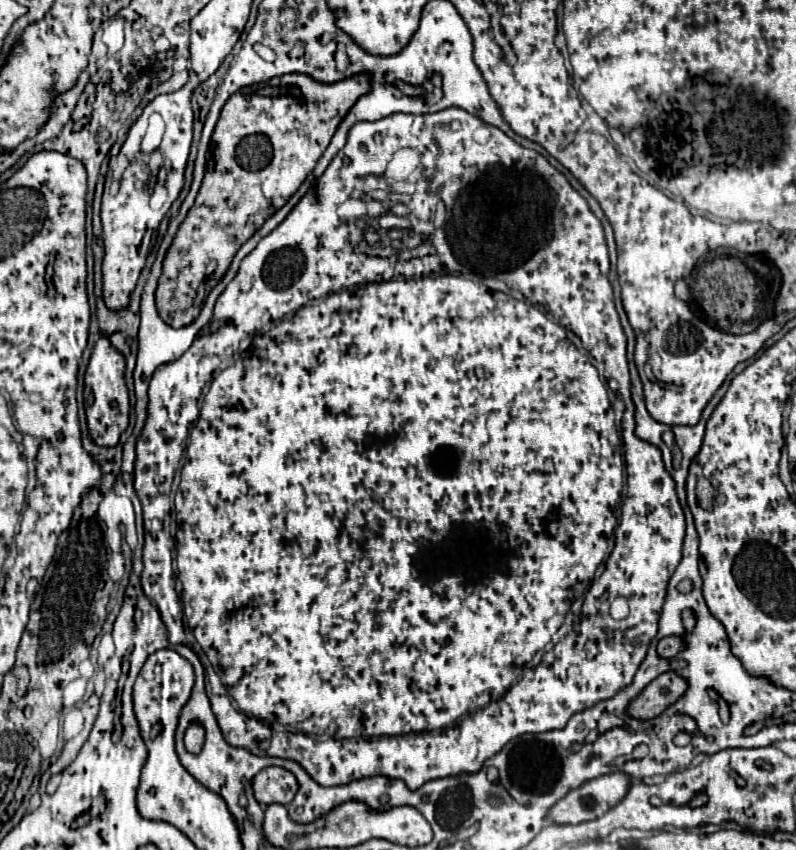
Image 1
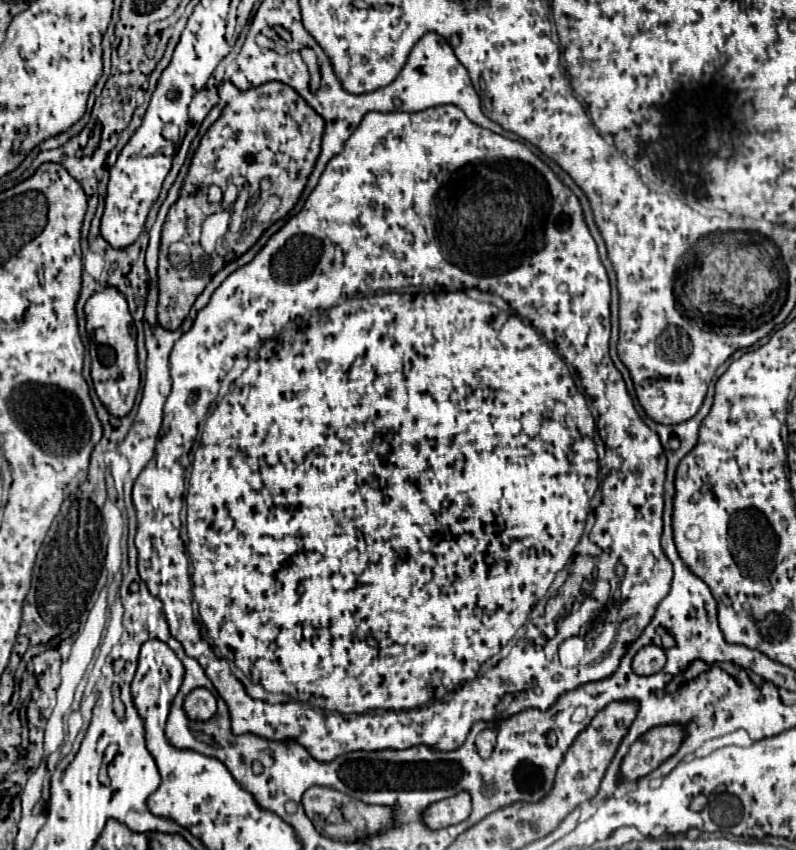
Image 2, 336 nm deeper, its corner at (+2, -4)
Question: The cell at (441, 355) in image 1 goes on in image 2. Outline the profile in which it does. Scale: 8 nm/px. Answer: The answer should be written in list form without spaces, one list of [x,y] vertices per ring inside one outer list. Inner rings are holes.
[[[436,106],[436,108],[428,108],[428,110],[422,110],[422,112],[410,112],[410,114],[408,114],[408,112],[388,112],[388,114],[382,114],[382,112],[368,112],[368,114],[366,114],[366,116],[364,116],[364,118],[362,118],[362,122],[360,122],[360,126],[358,126],[358,128],[356,128],[356,130],[354,130],[354,132],[352,132],[352,136],[350,136],[350,138],[348,138],[348,140],[346,140],[346,144],[344,144],[344,150],[342,150],[342,152],[340,152],[340,154],[338,154],[338,156],[334,156],[334,158],[332,158],[332,160],[330,160],[330,162],[328,162],[328,166],[326,166],[326,170],[324,170],[324,172],[322,172],[322,176],[320,176],[320,182],[318,182],[318,186],[316,186],[316,188],[314,188],[314,192],[312,192],[312,194],[310,194],[310,196],[308,196],[308,200],[306,200],[306,204],[304,204],[304,208],[302,208],[302,210],[300,210],[300,212],[298,212],[298,214],[296,214],[296,216],[292,216],[292,218],[290,218],[290,220],[288,220],[288,222],[286,222],[286,224],[284,224],[284,226],[282,226],[282,228],[280,228],[280,230],[278,230],[278,232],[276,232],[276,234],[274,234],[274,236],[272,236],[272,238],[270,238],[270,240],[268,240],[268,242],[266,242],[266,246],[264,246],[264,248],[262,248],[262,250],[260,250],[260,252],[258,252],[258,254],[256,254],[256,256],[254,256],[254,260],[252,260],[252,262],[250,262],[250,264],[246,264],[246,266],[242,266],[242,268],[238,268],[238,270],[236,270],[236,272],[232,272],[232,274],[230,274],[230,276],[228,276],[228,278],[226,278],[226,280],[224,280],[224,282],[222,282],[222,284],[220,284],[220,288],[218,288],[218,290],[216,290],[216,292],[214,292],[214,294],[212,294],[212,298],[210,298],[210,302],[208,302],[208,306],[206,306],[206,308],[202,308],[202,310],[200,310],[200,312],[198,312],[198,316],[196,316],[196,320],[194,320],[194,324],[192,324],[192,328],[190,328],[190,330],[188,330],[188,332],[186,332],[186,334],[184,334],[184,336],[182,336],[182,338],[180,338],[180,340],[178,340],[178,342],[176,342],[176,344],[174,344],[174,348],[172,348],[172,354],[170,354],[170,374],[172,374],[172,392],[170,392],[170,396],[168,396],[168,400],[166,400],[166,404],[164,404],[164,420],[162,420],[162,428],[160,428],[160,436],[158,436],[158,442],[156,442],[156,450],[154,450],[154,456],[152,456],[152,460],[150,460],[150,462],[148,462],[148,464],[146,464],[146,468],[144,468],[144,470],[142,470],[142,472],[140,472],[140,476],[138,476],[138,478],[136,478],[136,484],[134,484],[134,494],[132,494],[132,498],[134,498],[134,508],[136,508],[136,516],[138,516],[138,532],[136,532],[136,548],[138,548],[138,572],[140,572],[140,578],[142,578],[142,580],[144,580],[144,584],[146,584],[146,586],[148,586],[148,590],[150,590],[150,594],[152,594],[152,596],[156,596],[156,598],[160,598],[160,600],[162,600],[162,604],[164,604],[164,614],[166,614],[166,620],[168,620],[168,626],[170,626],[170,634],[172,634],[172,638],[176,638],[176,640],[178,640],[178,642],[180,642],[180,644],[182,644],[182,646],[184,646],[184,650],[186,650],[186,654],[188,654],[188,656],[190,656],[190,657],[192,657],[192,658],[196,658],[196,660],[198,660],[198,662],[200,662],[200,664],[202,664],[202,666],[204,666],[204,672],[206,672],[206,674],[208,674],[208,678],[210,678],[210,680],[212,680],[212,684],[214,684],[214,688],[216,688],[216,690],[218,690],[218,694],[220,694],[220,696],[222,696],[222,698],[224,698],[224,702],[226,702],[226,704],[228,704],[228,710],[230,710],[230,720],[232,720],[232,732],[234,732],[234,734],[240,734],[240,732],[244,732],[244,734],[252,734],[252,732],[254,732],[254,734],[256,734],[256,736],[264,736],[264,738],[268,738],[268,740],[294,740],[294,742],[298,742],[298,744],[300,744],[300,746],[304,746],[304,748],[306,748],[306,750],[308,750],[308,752],[310,752],[310,756],[312,756],[312,758],[314,758],[314,760],[318,760],[318,762],[332,762],[332,760],[334,760],[334,758],[338,758],[338,756],[342,756],[342,754],[348,754],[348,752],[356,752],[356,750],[366,750],[366,752],[374,752],[374,750],[386,750],[386,748],[390,748],[390,750],[406,750],[406,748],[412,748],[412,746],[418,746],[418,744],[426,744],[426,746],[428,746],[428,748],[432,748],[432,750],[438,750],[438,752],[450,752],[450,750],[456,750],[456,748],[460,748],[460,746],[462,746],[462,744],[464,744],[464,740],[466,740],[466,736],[468,736],[468,732],[470,732],[470,730],[472,730],[472,726],[474,726],[474,724],[476,724],[476,722],[492,722],[492,720],[496,720],[496,716],[498,716],[498,714],[500,714],[500,712],[498,712],[498,708],[500,708],[500,702],[502,702],[502,718],[504,718],[504,720],[506,720],[506,718],[512,718],[512,716],[516,716],[516,714],[520,714],[520,712],[522,712],[522,710],[528,710],[528,708],[536,708],[536,710],[542,710],[542,712],[544,712],[544,710],[548,710],[548,708],[550,708],[550,706],[552,706],[552,704],[554,704],[554,702],[556,702],[556,700],[558,700],[558,698],[560,698],[560,696],[562,696],[562,694],[564,694],[564,692],[570,692],[570,690],[576,690],[576,688],[578,688],[578,686],[582,686],[582,684],[588,684],[588,682],[598,682],[598,680],[604,680],[604,678],[610,678],[610,676],[612,676],[612,674],[614,674],[614,672],[616,672],[616,670],[618,670],[618,664],[620,664],[620,660],[622,660],[622,656],[624,656],[624,652],[626,652],[626,648],[628,648],[628,644],[632,644],[632,640],[636,640],[636,638],[638,638],[638,636],[640,636],[640,634],[642,634],[642,630],[644,630],[644,628],[646,628],[646,624],[648,624],[648,622],[650,622],[650,620],[652,620],[652,616],[654,616],[654,612],[656,612],[656,606],[658,606],[658,604],[660,604],[660,602],[662,602],[662,600],[664,600],[664,596],[666,596],[666,594],[668,594],[668,592],[670,592],[670,582],[672,582],[672,566],[670,566],[670,564],[668,564],[668,562],[670,562],[670,560],[668,560],[668,558],[666,558],[666,554],[664,554],[664,550],[662,550],[662,546],[660,546],[660,538],[662,538],[662,510],[664,510],[664,478],[666,478],[666,456],[664,456],[664,450],[662,450],[662,444],[660,444],[660,440],[658,440],[658,434],[656,434],[656,432],[652,432],[652,430],[650,430],[650,428],[648,428],[648,426],[646,426],[646,424],[644,424],[644,422],[642,422],[642,418],[640,418],[640,416],[638,416],[638,412],[636,412],[636,408],[634,408],[634,402],[632,402],[632,398],[630,398],[630,394],[628,394],[628,390],[626,390],[626,384],[624,384],[624,380],[622,380],[622,374],[620,374],[620,372],[618,372],[618,368],[616,368],[616,366],[614,366],[614,362],[612,362],[612,358],[610,358],[610,354],[609,354],[609,340],[610,340],[610,334],[611,334],[611,321],[610,321],[610,301],[611,301],[611,286],[610,286],[610,282],[609,282],[609,278],[608,278],[608,276],[606,276],[606,270],[604,270],[604,266],[602,266],[602,262],[600,262],[600,258],[598,258],[598,250],[596,250],[596,242],[594,242],[594,238],[592,238],[592,236],[590,236],[590,230],[588,230],[588,226],[586,226],[586,222],[584,222],[584,214],[582,214],[582,206],[580,206],[580,200],[578,200],[578,196],[576,196],[576,194],[574,194],[574,192],[572,192],[572,190],[570,190],[570,188],[568,188],[568,186],[564,186],[564,184],[562,184],[562,180],[560,180],[560,178],[558,178],[558,176],[556,176],[556,174],[554,174],[554,172],[552,172],[552,170],[550,170],[550,168],[548,168],[548,166],[546,166],[546,164],[544,164],[544,162],[542,162],[542,160],[540,160],[540,158],[538,158],[538,156],[536,156],[536,154],[532,154],[532,150],[530,150],[530,148],[528,148],[528,146],[526,146],[526,144],[524,144],[524,142],[518,142],[518,140],[510,140],[510,138],[504,138],[504,136],[500,136],[500,134],[496,134],[496,132],[490,132],[490,130],[486,130],[486,128],[480,128],[480,126],[476,126],[476,124],[474,124],[474,122],[470,122],[470,120],[468,120],[468,118],[466,118],[466,114],[464,114],[464,112],[462,112],[462,110],[460,110],[460,108],[456,108],[456,106]],[[464,164],[466,164],[466,166],[464,166]],[[442,166],[458,166],[458,168],[444,168],[444,172],[440,172],[440,170],[442,170]],[[462,166],[464,166],[464,168],[462,168]],[[532,166],[534,166],[534,168],[532,168]],[[438,174],[440,174],[440,176],[438,176]],[[436,182],[438,182],[438,188],[436,188]],[[548,192],[550,192],[550,200],[548,200]],[[432,202],[434,202],[434,204],[432,204]],[[552,204],[554,204],[554,206],[552,206]],[[433,218],[434,218],[434,220],[433,220]],[[492,220],[498,220],[498,236],[490,236],[490,234],[492,234]],[[434,222],[436,222],[436,237],[435,237],[435,224],[434,224]],[[436,238],[438,238],[438,244],[440,244],[440,248],[438,248],[438,244],[436,244]],[[440,250],[442,250],[442,254],[440,254]],[[442,256],[444,256],[444,258],[446,258],[446,260],[448,260],[448,262],[446,262],[446,260],[444,260],[444,258],[442,258]],[[526,258],[528,258],[528,260],[526,260]],[[508,266],[516,266],[516,268],[508,268]],[[460,268],[462,268],[462,270],[460,270]],[[496,268],[498,268],[498,270],[500,270],[500,268],[504,268],[504,270],[506,270],[506,268],[508,268],[508,272],[496,272],[496,276],[490,276],[490,274],[494,274],[494,270],[496,270]],[[464,270],[466,270],[466,272],[464,272]],[[468,272],[470,272],[470,274],[468,274]],[[474,274],[476,274],[476,276],[474,276]],[[480,276],[482,276],[482,278],[480,278]],[[414,280],[418,280],[418,284],[416,284],[416,282],[414,282]],[[464,288],[476,288],[476,289],[466,289],[466,290],[464,290]],[[480,290],[482,290],[482,291],[480,291]],[[348,292],[352,292],[352,296],[348,296]],[[489,292],[492,292],[492,294],[491,294],[491,293],[489,293]],[[362,294],[364,294],[364,300],[360,300],[360,296],[362,296]],[[493,294],[498,294],[498,296],[500,296],[500,297],[498,297],[498,296],[497,296],[497,297],[496,297],[496,296],[494,296],[494,295],[493,295]],[[504,300],[506,300],[506,302],[508,302],[508,304],[510,304],[510,306],[512,306],[512,310],[514,310],[514,312],[516,312],[516,314],[518,314],[518,316],[516,316],[516,314],[512,314],[512,312],[511,312],[511,310],[509,310],[509,306],[508,306],[508,304],[507,304],[507,303],[506,303],[506,302],[505,302],[505,301],[504,301]],[[338,302],[340,302],[340,304],[338,304]],[[520,316],[522,316],[522,318],[528,318],[528,322],[530,322],[530,324],[524,324],[524,320],[522,320],[522,318],[520,318]],[[548,330],[550,330],[550,332],[548,332]],[[538,332],[542,332],[542,334],[544,334],[544,336],[546,336],[546,340],[548,340],[548,342],[546,342],[546,340],[542,340],[542,336],[538,336]],[[598,332],[600,332],[600,336],[598,336]],[[602,332],[604,332],[604,334],[606,334],[606,332],[607,332],[607,336],[606,336],[606,338],[607,338],[607,342],[606,342],[606,338],[602,338]],[[550,342],[552,342],[552,344],[550,344]],[[554,344],[556,344],[556,346],[554,346]],[[556,348],[558,348],[558,350],[556,350]],[[236,358],[250,358],[250,366],[248,366],[248,368],[246,368],[246,370],[244,370],[244,374],[242,374],[242,376],[240,376],[240,378],[238,378],[238,380],[234,380],[234,382],[232,382],[232,386],[230,386],[230,390],[228,390],[228,394],[226,394],[226,396],[224,396],[224,398],[222,398],[222,400],[220,400],[220,402],[218,402],[218,404],[216,404],[216,408],[214,408],[214,410],[212,410],[212,412],[210,412],[210,416],[208,416],[208,418],[206,418],[206,422],[204,422],[204,430],[202,430],[202,440],[200,440],[200,444],[198,444],[198,450],[196,450],[196,454],[194,454],[194,460],[192,460],[192,476],[190,476],[190,486],[188,486],[188,496],[186,496],[186,506],[188,506],[188,520],[186,520],[186,528],[188,528],[188,554],[190,554],[190,562],[192,562],[192,568],[194,568],[194,572],[192,572],[192,584],[194,584],[194,588],[192,588],[192,590],[190,590],[190,580],[188,580],[188,554],[187,554],[187,550],[186,550],[186,544],[185,544],[185,542],[184,542],[184,541],[183,541],[183,540],[182,540],[182,538],[180,538],[180,527],[181,527],[181,520],[180,520],[180,511],[181,511],[181,508],[182,508],[182,480],[184,480],[184,466],[190,466],[190,460],[188,460],[188,454],[190,454],[190,450],[192,450],[192,444],[194,444],[194,440],[196,440],[196,430],[198,430],[198,424],[200,424],[200,422],[202,422],[202,420],[204,420],[204,416],[206,416],[206,406],[208,406],[208,404],[210,404],[210,402],[212,402],[212,400],[214,400],[214,398],[216,398],[216,396],[218,396],[218,390],[220,390],[220,384],[222,384],[222,380],[224,380],[224,376],[226,376],[226,374],[228,374],[228,372],[230,372],[230,368],[232,368],[232,364],[234,364],[234,360],[236,360]],[[564,360],[566,360],[566,362],[568,362],[568,364],[572,364],[572,366],[574,366],[574,368],[576,368],[576,372],[578,372],[578,374],[580,374],[580,376],[582,376],[582,384],[584,384],[584,388],[586,388],[586,392],[588,392],[588,394],[590,394],[590,396],[592,396],[592,398],[594,398],[594,402],[592,402],[592,404],[594,404],[594,406],[596,406],[596,410],[598,410],[598,412],[600,412],[600,430],[602,430],[602,436],[606,436],[606,438],[604,438],[604,444],[606,444],[606,456],[604,456],[604,460],[602,460],[602,462],[600,462],[600,464],[598,464],[598,452],[596,452],[596,444],[594,444],[594,436],[596,436],[596,424],[594,424],[594,418],[592,418],[592,412],[590,412],[590,408],[588,408],[588,398],[586,398],[586,396],[584,396],[584,392],[582,392],[582,390],[580,390],[580,388],[578,388],[578,386],[576,386],[576,384],[574,384],[574,376],[572,376],[572,372],[570,372],[570,370],[566,370],[566,366],[568,366],[568,364],[566,364],[566,362],[564,362]],[[552,392],[554,392],[554,394],[552,394]],[[256,416],[258,416],[258,418],[256,418]],[[400,428],[402,428],[402,430],[400,430]],[[598,470],[600,470],[600,476],[602,476],[602,504],[600,504],[600,506],[598,506],[598,510],[596,510],[596,524],[594,524],[594,528],[592,528],[592,530],[590,530],[590,540],[592,540],[592,542],[594,542],[594,544],[598,544],[598,546],[600,546],[600,548],[602,548],[602,556],[600,556],[600,558],[584,558],[584,560],[576,560],[576,562],[574,562],[574,566],[572,566],[572,568],[574,568],[574,572],[572,572],[572,576],[570,576],[570,578],[572,578],[572,580],[576,580],[576,586],[574,586],[574,590],[576,590],[576,588],[580,588],[580,592],[582,592],[582,590],[586,590],[586,586],[588,586],[588,584],[590,584],[590,582],[594,582],[594,580],[600,580],[600,578],[604,578],[604,580],[608,580],[608,582],[610,582],[610,584],[612,584],[612,586],[614,586],[614,596],[616,596],[616,600],[618,600],[618,604],[616,604],[616,614],[618,614],[618,618],[616,618],[616,622],[614,622],[614,624],[606,624],[606,626],[604,626],[604,632],[602,632],[602,634],[600,634],[600,636],[598,636],[598,638],[596,638],[596,640],[594,640],[594,644],[592,644],[592,648],[588,648],[588,650],[586,650],[586,656],[584,656],[584,658],[582,658],[582,662],[580,662],[580,664],[578,664],[578,666],[572,666],[572,668],[564,668],[564,666],[562,666],[562,664],[560,664],[560,662],[546,662],[546,664],[544,664],[544,672],[496,672],[496,668],[494,668],[494,670],[490,670],[490,672],[488,672],[488,674],[484,674],[484,676],[478,676],[478,672],[480,672],[480,668],[482,668],[482,666],[484,666],[484,664],[486,664],[486,660],[490,660],[490,658],[492,658],[492,656],[496,656],[496,654],[498,654],[498,652],[500,652],[500,650],[502,650],[502,646],[504,646],[504,644],[508,644],[508,642],[510,642],[510,640],[512,640],[512,638],[514,638],[514,634],[516,634],[516,630],[518,630],[518,628],[520,628],[520,626],[524,626],[524,624],[526,624],[526,618],[522,618],[522,616],[528,616],[528,612],[530,612],[530,610],[532,610],[532,608],[534,608],[534,604],[536,604],[536,602],[538,602],[538,600],[540,600],[540,598],[544,598],[544,596],[546,596],[546,590],[548,590],[548,588],[550,588],[550,584],[552,584],[552,582],[554,582],[554,578],[556,578],[556,574],[558,574],[558,572],[560,572],[560,570],[562,570],[562,568],[564,568],[564,566],[566,566],[566,564],[568,564],[568,562],[570,562],[570,560],[572,560],[572,558],[574,558],[574,548],[576,548],[576,544],[578,544],[578,542],[580,542],[580,538],[582,538],[582,536],[584,536],[584,528],[586,528],[586,516],[588,516],[588,514],[590,514],[590,500],[592,500],[592,496],[594,496],[594,492],[596,492],[596,490],[598,490]],[[222,510],[224,510],[224,522],[222,522]],[[618,564],[624,564],[624,566],[626,566],[626,572],[624,572],[624,578],[622,578],[622,580],[618,580],[618,576],[616,576],[616,566],[618,566]],[[656,564],[658,564],[658,566],[656,566]],[[238,568],[242,568],[242,570],[238,570]],[[578,568],[580,568],[580,570],[578,570]],[[636,568],[644,568],[644,570],[642,570],[642,574],[644,574],[644,572],[654,572],[654,570],[656,570],[656,568],[662,568],[662,570],[664,570],[664,572],[660,572],[660,570],[658,570],[658,574],[654,574],[654,576],[658,576],[658,578],[652,578],[652,584],[648,584],[648,580],[632,580],[632,584],[630,584],[630,582],[628,582],[628,580],[630,580],[630,578],[632,578],[632,576],[636,576]],[[632,572],[634,572],[634,574],[632,574]],[[236,576],[242,576],[242,588],[236,588]],[[660,576],[662,576],[662,578],[660,578]],[[642,582],[644,582],[644,584],[642,584]],[[192,596],[194,596],[194,603],[193,603],[193,610],[194,610],[194,615],[195,615],[195,617],[196,617],[196,618],[199,618],[199,615],[198,615],[198,610],[200,610],[200,620],[202,620],[202,624],[204,624],[204,628],[206,628],[206,632],[208,632],[208,638],[212,638],[212,642],[214,642],[214,646],[216,646],[216,649],[214,649],[214,652],[215,652],[215,654],[216,654],[216,656],[217,656],[217,657],[221,657],[221,655],[220,655],[220,654],[222,654],[222,656],[224,656],[224,658],[226,658],[226,660],[230,660],[230,662],[234,662],[234,664],[236,664],[236,666],[238,666],[238,668],[242,668],[242,672],[244,672],[244,674],[246,674],[246,676],[248,676],[248,678],[250,678],[250,682],[254,682],[254,684],[260,684],[260,686],[262,686],[262,688],[264,688],[264,690],[266,690],[266,692],[270,692],[270,694],[286,694],[286,696],[288,696],[288,698],[290,698],[290,700],[292,700],[292,702],[288,702],[288,704],[276,704],[276,706],[270,706],[270,704],[266,704],[266,702],[260,702],[260,700],[252,700],[252,698],[250,698],[250,696],[248,696],[248,694],[246,694],[246,690],[244,690],[244,686],[242,686],[242,682],[240,682],[240,680],[238,680],[238,678],[234,678],[234,674],[232,674],[232,672],[230,672],[230,666],[228,666],[228,662],[226,662],[226,660],[224,660],[224,658],[216,658],[216,656],[214,656],[214,654],[212,654],[212,648],[210,648],[210,644],[209,644],[209,643],[208,643],[208,642],[207,642],[207,640],[206,640],[206,639],[205,639],[205,638],[204,638],[204,637],[203,637],[203,636],[201,636],[201,633],[200,633],[200,628],[201,628],[201,626],[200,626],[200,625],[199,625],[199,624],[195,624],[195,623],[198,623],[198,621],[197,621],[197,620],[196,620],[196,619],[195,619],[195,617],[194,617],[194,616],[193,616],[193,611],[192,611]],[[195,602],[196,602],[196,603],[195,603]],[[197,604],[198,604],[198,606],[197,606]],[[296,622],[298,622],[298,624],[296,624]],[[396,634],[398,634],[398,636],[396,636]],[[404,638],[408,638],[408,640],[404,640]],[[217,648],[218,648],[218,649],[217,649]],[[219,650],[220,650],[220,652],[219,652]],[[476,676],[478,676],[478,678],[476,678]],[[474,678],[476,678],[476,680],[474,680]],[[470,680],[472,680],[472,684],[464,684],[464,682],[470,682]],[[462,684],[464,684],[464,688],[460,688],[460,686],[462,686]],[[456,688],[460,688],[460,690],[458,690],[458,692],[456,692],[456,694],[454,694],[454,696],[452,696],[452,698],[450,698],[450,700],[448,700],[448,702],[446,702],[446,700],[442,700],[442,698],[444,698],[444,696],[446,696],[446,694],[450,694],[450,692],[454,692],[454,690],[456,690]],[[434,700],[440,700],[440,704],[432,704],[432,702],[434,702]],[[296,702],[298,702],[298,704],[302,704],[302,706],[298,706],[298,704],[296,704]],[[304,704],[308,704],[308,706],[314,706],[314,708],[320,708],[320,710],[328,710],[328,712],[333,712],[333,713],[330,713],[330,714],[327,714],[327,715],[326,715],[326,714],[324,714],[324,713],[322,713],[322,712],[320,712],[320,710],[312,710],[312,718],[308,718],[308,716],[310,716],[310,714],[306,714],[306,706],[304,706]],[[428,704],[430,704],[430,706],[428,706]],[[422,706],[428,706],[428,708],[422,708]],[[412,708],[415,708],[415,709],[412,709]],[[372,710],[376,710],[376,711],[375,711],[375,713],[374,713],[374,714],[371,714],[371,712],[372,712]],[[400,710],[401,710],[401,711],[400,711]],[[408,710],[409,710],[409,711],[408,711]],[[338,712],[340,712],[340,714],[341,714],[341,715],[340,715],[340,714],[339,714],[339,713],[338,713]],[[364,712],[367,712],[367,713],[364,713]],[[342,714],[364,714],[364,716],[356,716],[356,718],[347,718],[347,717],[346,717],[346,716],[344,716],[344,715],[342,715]],[[318,718],[320,718],[320,720],[318,720]]]

